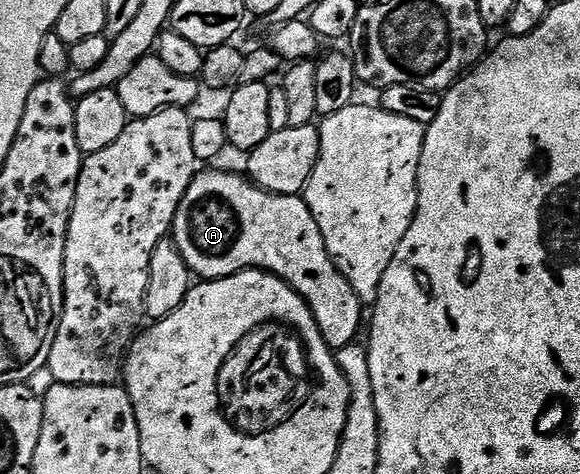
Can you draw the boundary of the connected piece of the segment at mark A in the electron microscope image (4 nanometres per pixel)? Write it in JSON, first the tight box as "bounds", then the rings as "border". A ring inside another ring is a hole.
{"bounds":[171,169,363,351],"border":[[[213,169],[210,173],[201,171],[187,187],[187,195],[183,195],[173,220],[171,240],[179,247],[189,272],[194,278],[206,281],[218,281],[244,269],[263,269],[266,273],[273,273],[307,303],[330,349],[336,351],[354,344],[358,340],[357,332],[363,329],[361,300],[355,295],[351,283],[347,283],[335,267],[319,231],[319,223],[311,215],[304,196],[285,197],[281,193],[268,193],[242,174],[241,177],[237,173],[224,173],[221,169]]]}

